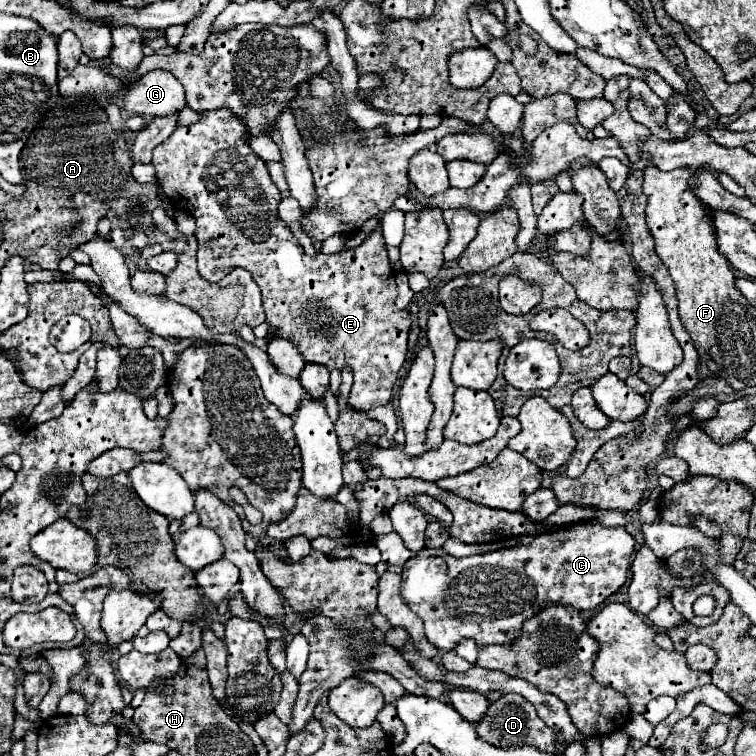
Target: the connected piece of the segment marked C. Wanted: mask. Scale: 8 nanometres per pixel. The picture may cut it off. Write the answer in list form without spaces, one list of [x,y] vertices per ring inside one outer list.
[[[586,520],[572,524],[572,528],[534,536],[530,544],[518,544],[482,556],[412,556],[400,574],[402,598],[424,620],[426,638],[442,650],[452,650],[466,636],[474,638],[478,646],[506,644],[522,630],[522,620],[534,616],[548,604],[570,604],[576,610],[592,610],[602,604],[626,582],[634,544],[636,540],[624,526],[608,528],[596,520]]]

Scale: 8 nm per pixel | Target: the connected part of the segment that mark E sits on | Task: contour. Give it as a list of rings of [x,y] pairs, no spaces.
[[[212,110],[212,112],[206,112],[202,116],[200,122],[196,124],[190,124],[190,126],[180,126],[178,130],[174,130],[170,134],[170,138],[166,138],[160,146],[156,146],[154,150],[154,158],[152,158],[152,164],[156,168],[156,178],[158,178],[158,184],[162,186],[164,194],[172,200],[172,204],[180,210],[188,210],[194,218],[196,218],[196,238],[200,238],[200,244],[198,244],[198,270],[200,270],[200,276],[208,282],[220,282],[234,266],[242,266],[246,268],[254,282],[260,286],[262,290],[262,302],[264,302],[264,310],[266,310],[266,322],[270,324],[272,332],[268,334],[268,338],[274,334],[274,332],[280,332],[282,336],[290,338],[296,342],[298,350],[302,352],[304,360],[310,360],[310,362],[318,362],[318,364],[326,364],[330,370],[332,368],[342,368],[342,366],[352,366],[354,370],[354,384],[352,384],[352,390],[350,390],[350,398],[348,398],[348,404],[354,408],[354,410],[372,410],[372,408],[378,408],[378,406],[384,406],[390,402],[392,398],[392,388],[394,388],[394,382],[398,378],[398,372],[406,360],[406,352],[408,352],[408,330],[410,330],[410,316],[408,316],[408,310],[398,310],[394,306],[394,300],[396,300],[396,284],[394,284],[394,270],[388,262],[388,252],[386,252],[386,244],[382,240],[382,228],[380,224],[376,226],[374,232],[370,232],[364,242],[358,246],[358,248],[350,248],[350,250],[342,250],[338,254],[314,254],[314,256],[308,256],[304,254],[300,242],[294,238],[294,234],[290,232],[288,226],[284,226],[278,218],[278,204],[280,204],[280,192],[278,188],[274,186],[274,182],[270,180],[270,174],[266,170],[266,164],[250,150],[250,146],[246,144],[246,138],[248,138],[248,132],[246,128],[240,124],[238,118],[232,118],[232,114],[228,110]]]

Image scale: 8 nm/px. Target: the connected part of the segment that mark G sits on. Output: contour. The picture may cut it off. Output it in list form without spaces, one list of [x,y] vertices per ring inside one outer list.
[[[166,70],[148,72],[130,84],[124,94],[124,106],[130,114],[142,116],[168,116],[180,114],[188,102],[184,86]]]

